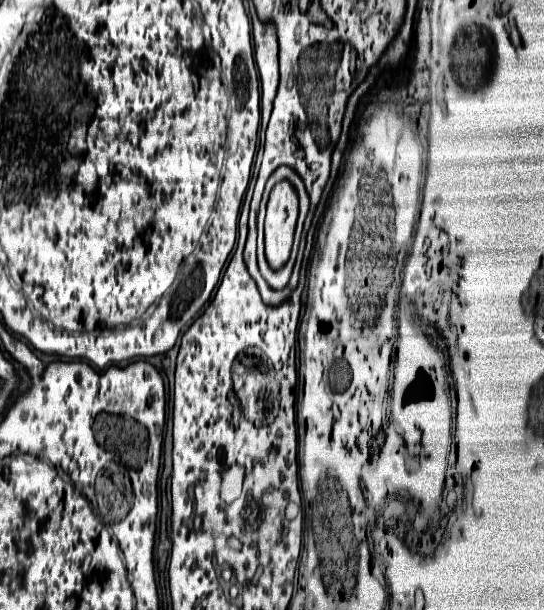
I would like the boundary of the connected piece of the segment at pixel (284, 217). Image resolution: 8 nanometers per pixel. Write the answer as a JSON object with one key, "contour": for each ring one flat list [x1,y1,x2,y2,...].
{"contour":[[282,181,270,193,264,222,266,257,274,269,282,267,288,261,296,217,298,217,296,191,288,181]]}

